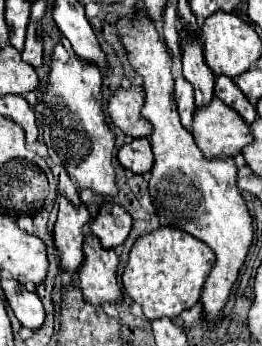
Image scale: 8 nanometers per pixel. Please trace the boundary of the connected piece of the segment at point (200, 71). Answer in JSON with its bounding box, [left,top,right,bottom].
[179,28,215,106]

